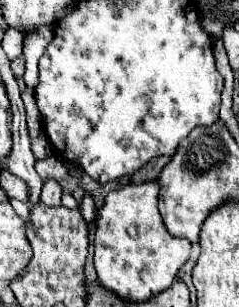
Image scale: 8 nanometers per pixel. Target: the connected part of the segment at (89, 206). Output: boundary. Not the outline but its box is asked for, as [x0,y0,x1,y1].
[79,193,95,223]

